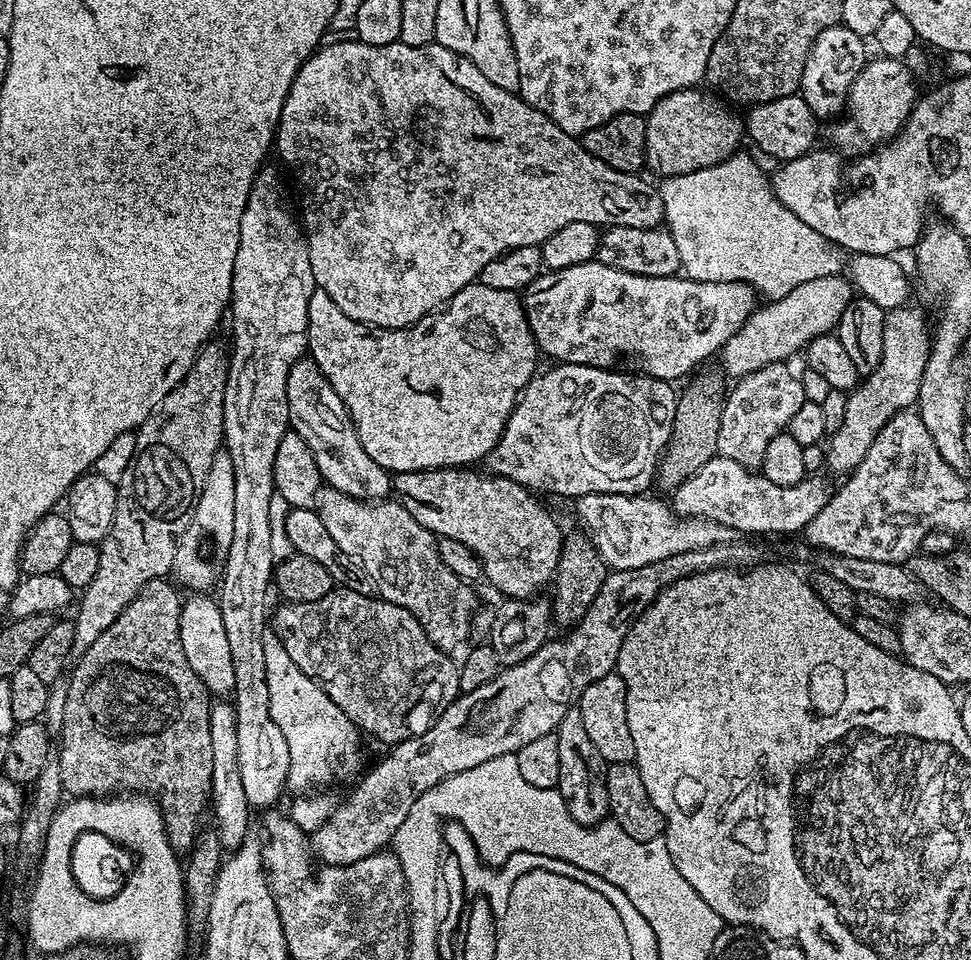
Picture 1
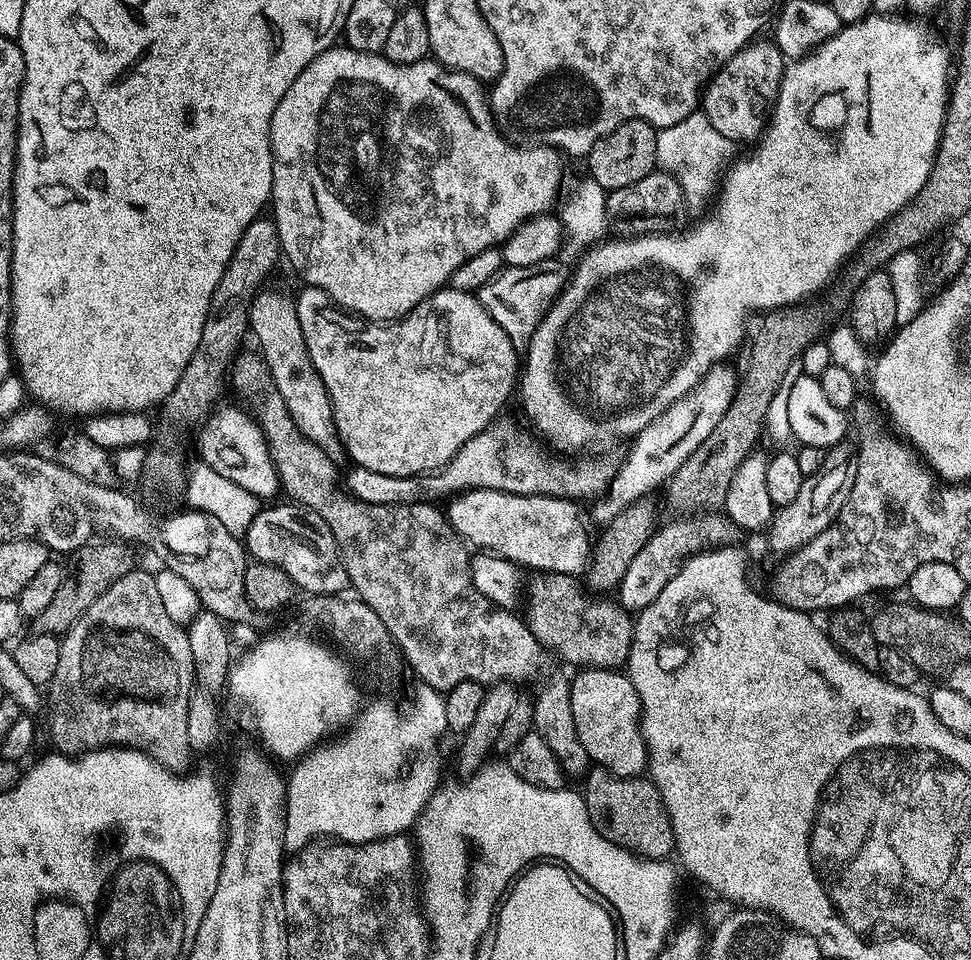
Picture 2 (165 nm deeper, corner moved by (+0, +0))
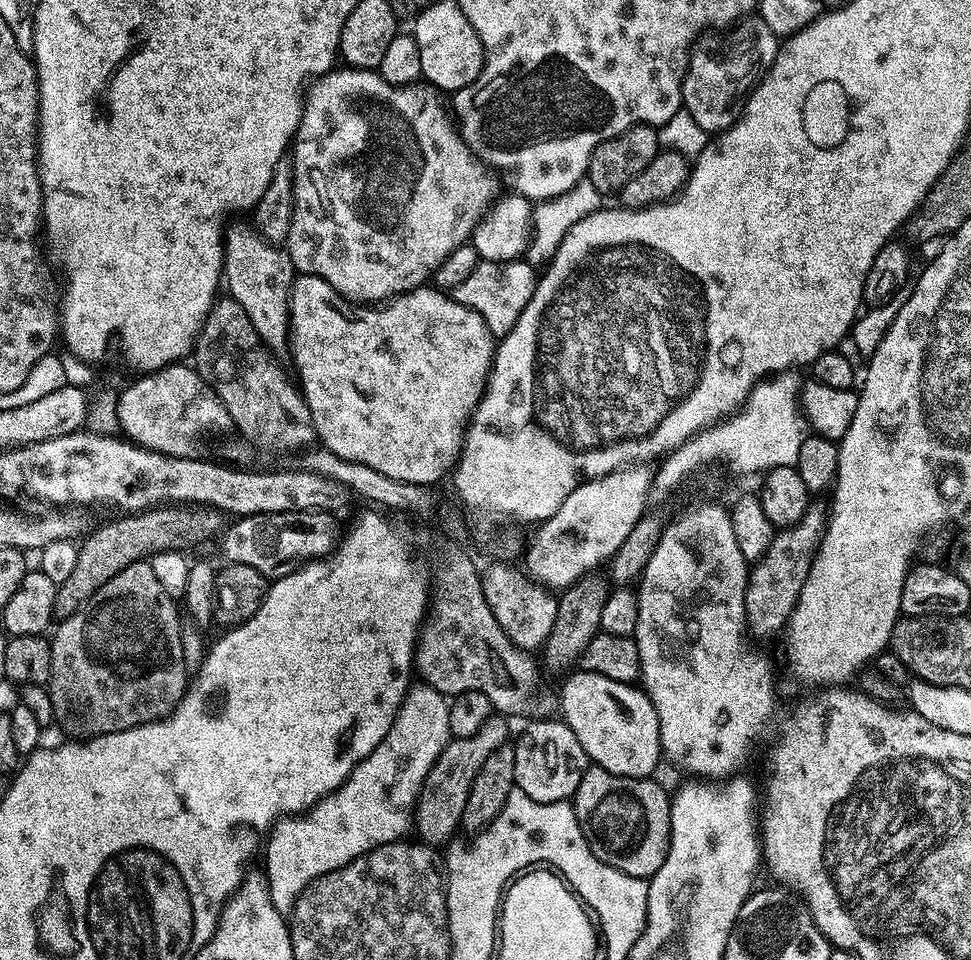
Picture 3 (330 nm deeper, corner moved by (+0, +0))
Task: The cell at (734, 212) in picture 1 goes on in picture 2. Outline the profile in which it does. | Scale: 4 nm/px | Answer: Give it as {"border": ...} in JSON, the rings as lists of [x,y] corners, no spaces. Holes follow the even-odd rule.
{"border":[[[703,110],[694,111],[682,118],[682,122],[674,122],[674,126],[661,128],[656,133],[656,162],[659,171],[671,173],[676,179],[689,209],[700,208],[712,195],[717,195],[718,185],[734,160],[732,148],[734,141],[722,138],[722,134],[710,126],[710,118],[706,118]]]}

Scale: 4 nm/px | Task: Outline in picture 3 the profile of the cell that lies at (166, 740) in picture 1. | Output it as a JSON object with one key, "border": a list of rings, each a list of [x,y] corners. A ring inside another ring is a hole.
{"border":[[[139,560],[130,566],[126,566],[126,570],[118,570],[118,574],[114,574],[114,578],[110,578],[110,582],[106,582],[106,586],[99,588],[88,603],[80,608],[72,616],[67,616],[55,625],[56,633],[50,636],[52,645],[52,678],[46,685],[46,691],[52,698],[52,705],[57,714],[69,712],[72,716],[80,719],[82,727],[88,731],[88,734],[103,734],[106,732],[121,732],[122,730],[130,730],[134,726],[142,726],[149,724],[155,720],[163,720],[166,716],[171,716],[172,711],[176,709],[176,704],[188,688],[190,683],[190,675],[186,670],[186,656],[182,652],[182,638],[180,637],[180,621],[181,613],[176,613],[177,601],[170,594],[166,594],[166,590],[162,590],[162,582],[158,582],[157,576],[154,574],[151,563],[148,560]]]}

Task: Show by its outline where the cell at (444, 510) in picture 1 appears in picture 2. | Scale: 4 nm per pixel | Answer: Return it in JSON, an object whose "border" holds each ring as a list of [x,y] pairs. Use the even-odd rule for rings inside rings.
{"border":[[[549,572],[533,577],[532,585],[526,588],[526,623],[541,649],[550,648],[558,652],[566,663],[580,664],[576,666],[584,668],[620,670],[627,665],[634,627],[627,608],[600,594],[584,596],[585,585],[574,576]]]}

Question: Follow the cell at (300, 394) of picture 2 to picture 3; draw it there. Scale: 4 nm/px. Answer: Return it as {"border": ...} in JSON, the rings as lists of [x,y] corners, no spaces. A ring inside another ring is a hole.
{"border":[[[229,223],[224,229],[224,274],[222,277],[223,283],[226,285],[226,292],[228,288],[227,295],[231,299],[237,300],[241,306],[244,307],[246,312],[250,314],[250,322],[254,322],[254,328],[258,330],[258,334],[264,339],[265,344],[270,348],[276,350],[279,349],[279,344],[282,345],[288,339],[288,303],[292,297],[292,283],[295,282],[298,273],[296,268],[292,264],[292,259],[290,254],[281,245],[272,243],[271,240],[267,240],[266,237],[261,236],[259,232],[256,231],[255,227],[251,223],[248,224],[232,224]]]}

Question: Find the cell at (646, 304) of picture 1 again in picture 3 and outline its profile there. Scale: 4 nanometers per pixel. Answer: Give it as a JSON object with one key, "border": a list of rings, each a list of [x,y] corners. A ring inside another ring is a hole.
{"border":[[[524,258],[504,260],[501,264],[481,260],[462,282],[458,282],[456,288],[451,289],[450,295],[462,302],[462,306],[470,306],[470,310],[482,314],[482,322],[486,322],[492,337],[499,338],[510,331],[514,322],[518,322],[522,310],[526,310],[526,302],[530,302],[534,294],[537,279],[537,269]]]}

